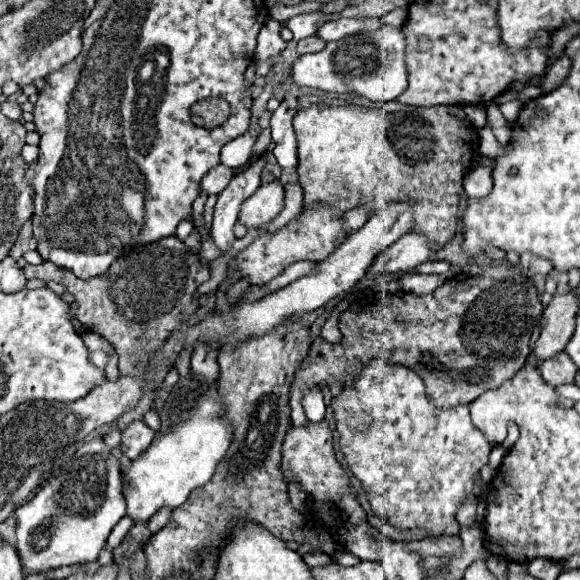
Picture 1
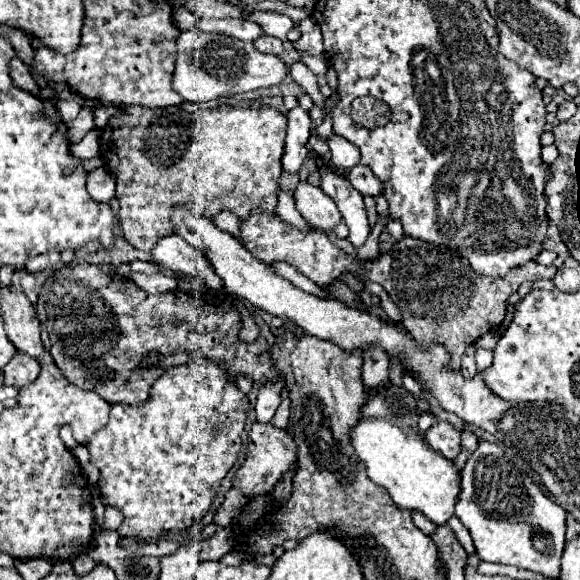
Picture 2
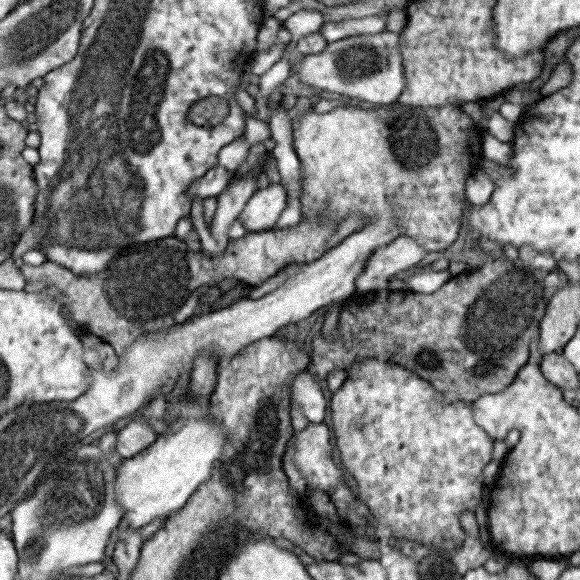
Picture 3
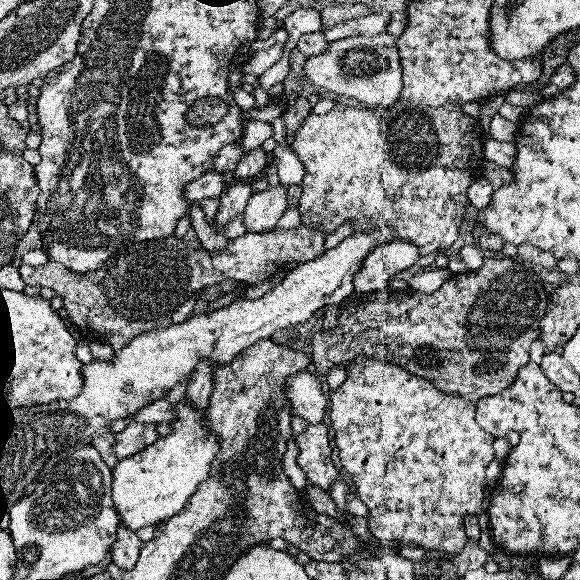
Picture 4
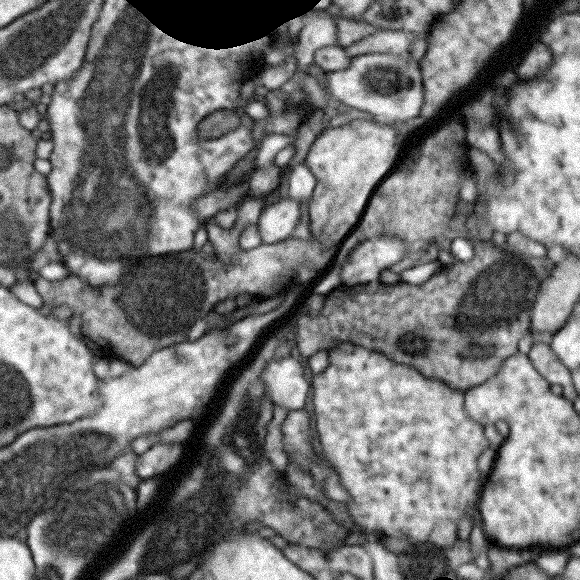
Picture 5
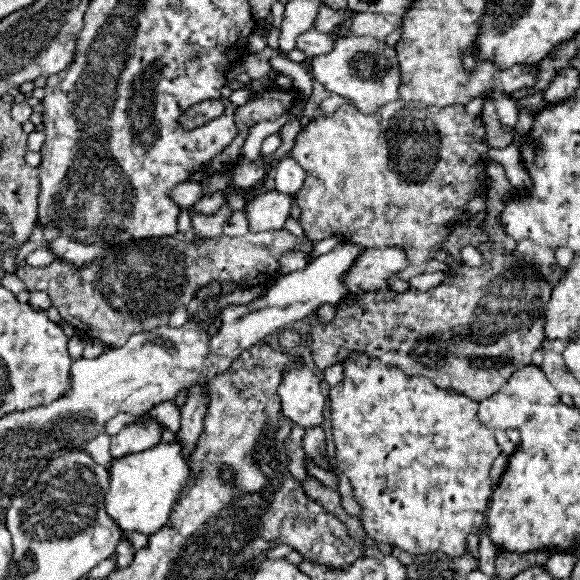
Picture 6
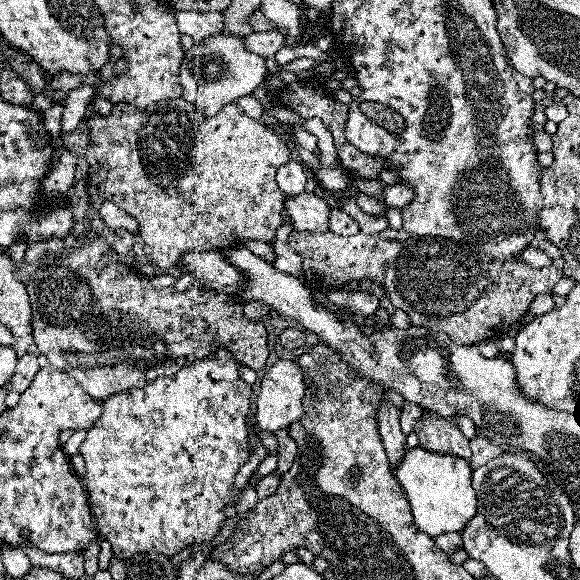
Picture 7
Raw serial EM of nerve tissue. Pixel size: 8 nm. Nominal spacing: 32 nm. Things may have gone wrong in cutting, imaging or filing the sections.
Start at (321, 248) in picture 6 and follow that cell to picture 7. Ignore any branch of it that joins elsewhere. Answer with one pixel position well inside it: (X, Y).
(259, 249)

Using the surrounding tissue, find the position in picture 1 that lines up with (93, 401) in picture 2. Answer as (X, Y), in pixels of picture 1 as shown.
(486, 401)

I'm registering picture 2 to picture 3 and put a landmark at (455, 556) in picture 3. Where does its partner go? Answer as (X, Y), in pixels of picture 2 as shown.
(124, 556)

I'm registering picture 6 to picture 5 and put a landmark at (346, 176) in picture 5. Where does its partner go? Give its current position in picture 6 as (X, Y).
(336, 168)

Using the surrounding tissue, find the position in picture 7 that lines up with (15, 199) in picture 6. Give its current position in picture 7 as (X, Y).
(564, 199)

